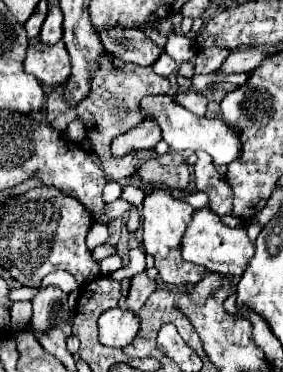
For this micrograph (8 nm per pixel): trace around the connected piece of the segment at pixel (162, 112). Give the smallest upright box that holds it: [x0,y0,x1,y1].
[141,95,241,167]

